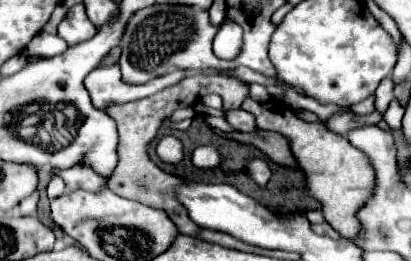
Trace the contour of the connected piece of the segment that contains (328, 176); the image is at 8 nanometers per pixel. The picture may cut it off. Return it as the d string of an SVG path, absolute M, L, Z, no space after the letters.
M247 98L243 102L243 110L251 112L257 118L257 128L273 130L289 138L299 168L307 176L307 194L321 202L325 220L341 236L349 240L357 238L361 234L361 222L357 220L357 210L361 210L375 192L375 170L369 158L361 150L351 146L343 134L331 132L323 120L305 122L291 108L287 108L287 114L283 114L277 112L271 102L259 104L253 98Z

